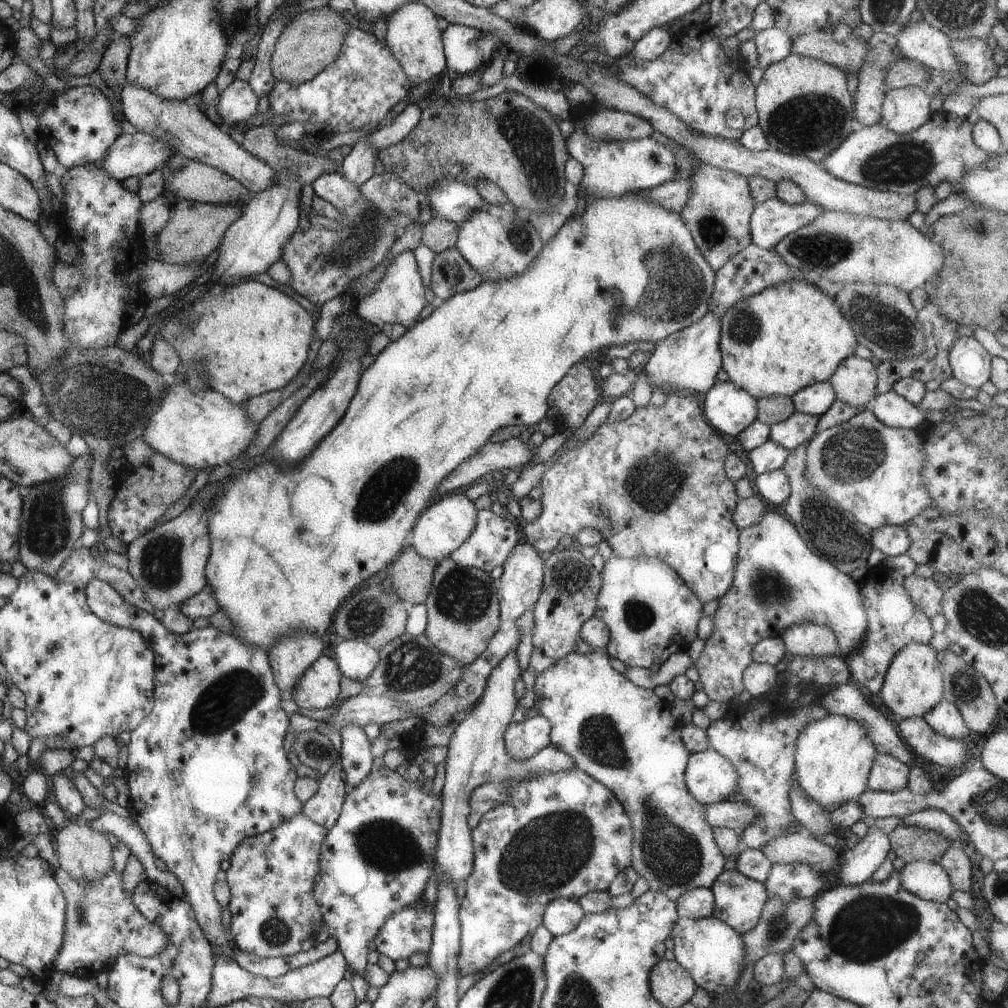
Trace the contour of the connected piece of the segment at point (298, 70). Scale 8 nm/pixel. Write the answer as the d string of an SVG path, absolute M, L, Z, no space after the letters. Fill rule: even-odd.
M330 5L297 14L283 28L271 56L271 71L277 81L302 84L321 74L334 64L341 54L346 36L351 30L344 15Z

